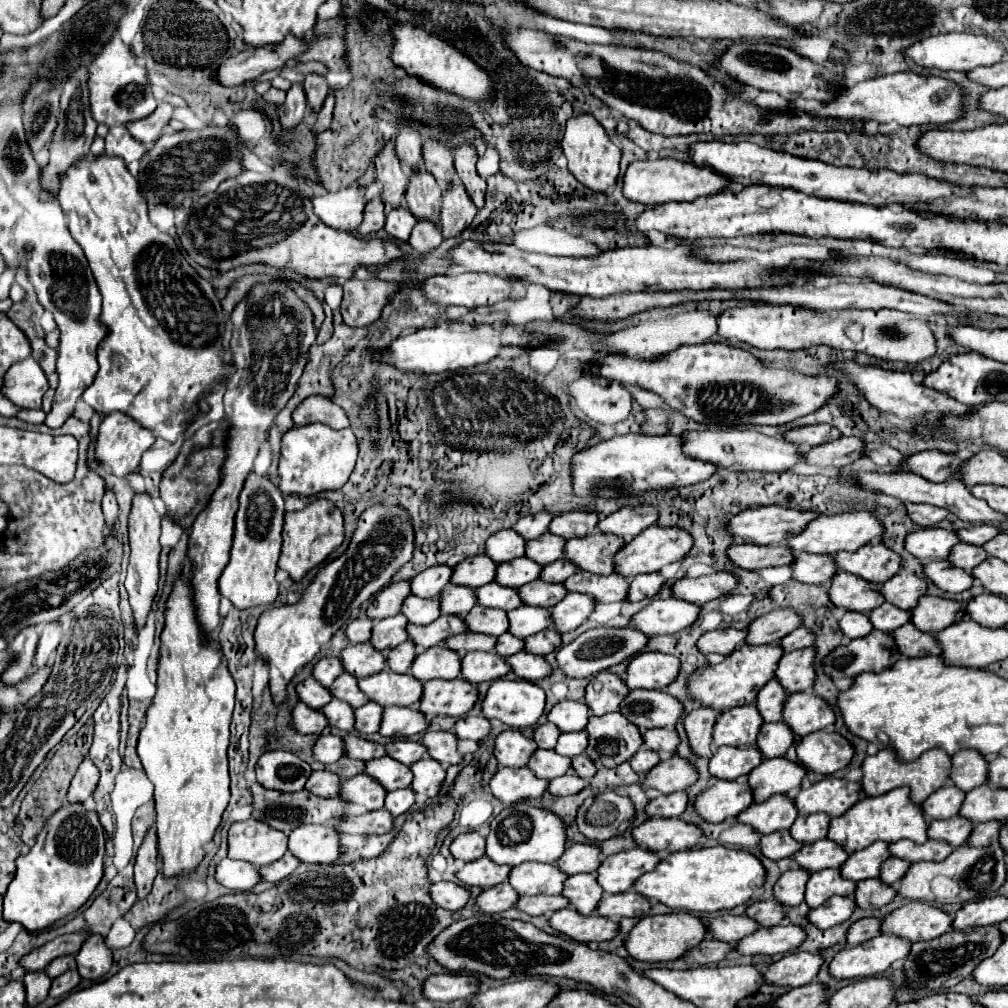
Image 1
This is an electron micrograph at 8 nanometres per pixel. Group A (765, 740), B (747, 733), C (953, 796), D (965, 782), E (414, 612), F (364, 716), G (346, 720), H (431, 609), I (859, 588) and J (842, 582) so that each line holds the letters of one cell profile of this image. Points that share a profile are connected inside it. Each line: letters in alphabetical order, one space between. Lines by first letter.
A
B
C
D
E H
F
G
I J

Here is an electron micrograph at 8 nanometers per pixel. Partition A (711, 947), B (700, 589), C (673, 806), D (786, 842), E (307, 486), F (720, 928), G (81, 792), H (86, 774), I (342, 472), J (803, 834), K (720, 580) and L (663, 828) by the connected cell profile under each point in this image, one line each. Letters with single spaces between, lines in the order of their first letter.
A
B K
C
D
E I
F
G H
J
L

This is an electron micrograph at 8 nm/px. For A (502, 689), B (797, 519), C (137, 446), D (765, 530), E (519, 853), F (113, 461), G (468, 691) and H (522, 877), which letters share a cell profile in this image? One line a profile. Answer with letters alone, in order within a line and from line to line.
A
B D
C F
E
G
H

